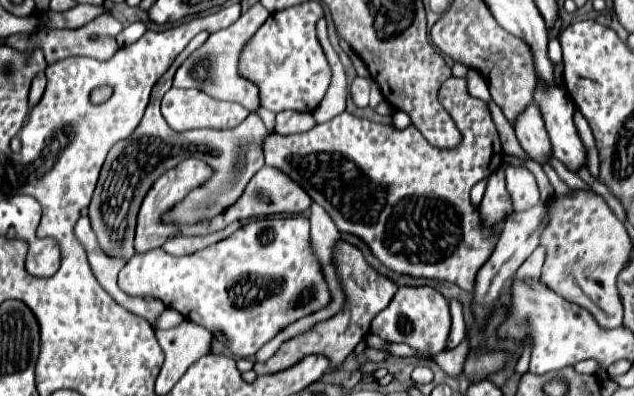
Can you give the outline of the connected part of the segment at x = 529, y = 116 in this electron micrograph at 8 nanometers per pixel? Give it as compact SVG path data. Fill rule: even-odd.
M527 105L515 119L515 133L521 147L537 163L545 163L551 157L547 131L537 105Z

